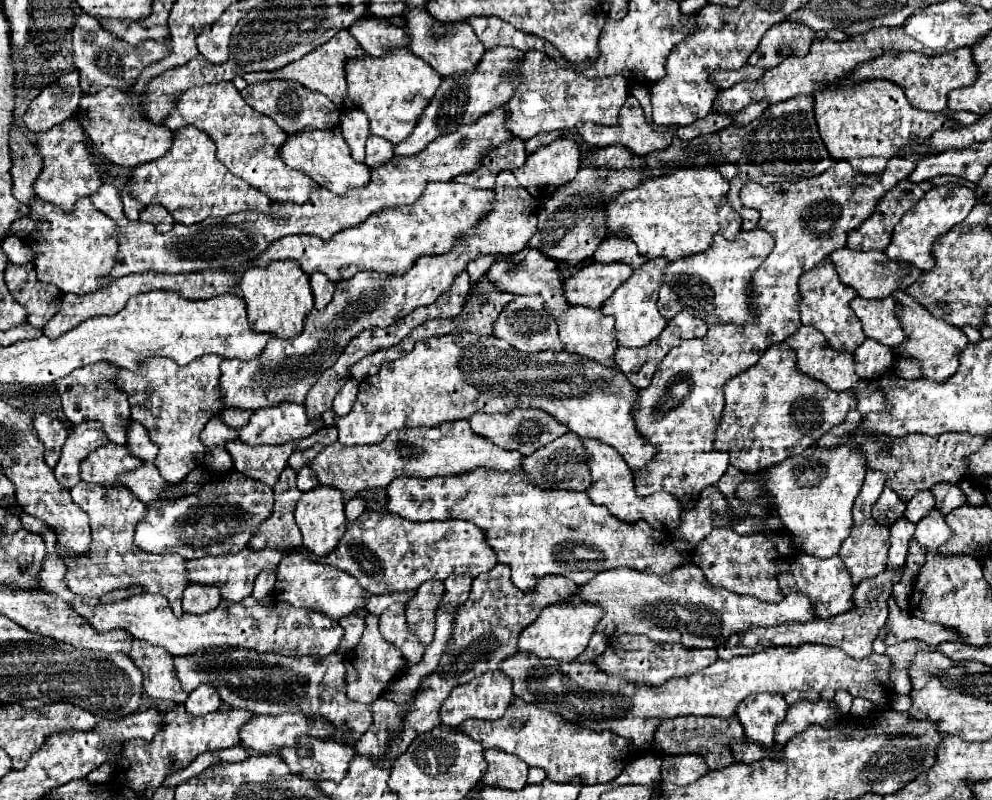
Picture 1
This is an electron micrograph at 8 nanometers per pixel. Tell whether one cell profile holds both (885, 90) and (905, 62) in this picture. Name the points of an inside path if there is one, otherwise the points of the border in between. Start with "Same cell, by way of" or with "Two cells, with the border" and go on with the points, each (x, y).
Two cells, with the border (849, 84), (879, 78), (893, 81), (904, 90), (912, 107), (932, 113), (945, 112)

